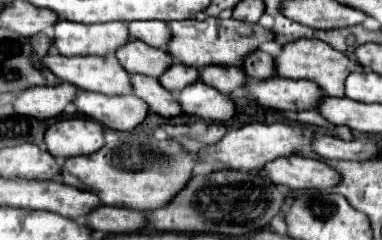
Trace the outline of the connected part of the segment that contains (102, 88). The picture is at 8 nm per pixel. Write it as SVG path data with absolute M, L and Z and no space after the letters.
M47 54L41 60L61 82L71 82L81 90L101 94L131 94L129 74L113 54L109 56L59 56Z

